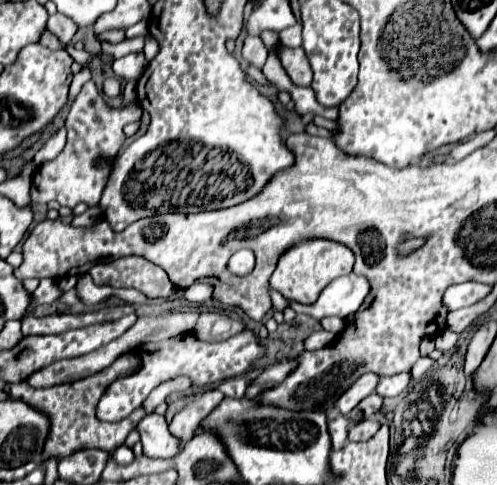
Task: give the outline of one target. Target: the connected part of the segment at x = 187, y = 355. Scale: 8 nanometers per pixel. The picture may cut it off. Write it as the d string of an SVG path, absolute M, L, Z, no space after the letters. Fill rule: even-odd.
M242 331L226 341L220 343L204 343L198 341L192 333L182 333L174 339L166 339L160 343L146 343L140 349L140 359L142 359L142 369L138 369L134 375L124 377L114 381L108 391L102 395L100 403L98 403L98 419L102 421L122 421L126 415L130 415L136 407L140 407L144 403L144 399L148 397L148 393L158 387L160 383L174 379L178 375L188 375L194 385L210 385L210 383L220 383L224 379L248 373L248 369L252 367L252 363L262 357L266 351L266 347L262 347L258 343L258 337L252 331ZM148 347L156 347L156 351L148 353Z

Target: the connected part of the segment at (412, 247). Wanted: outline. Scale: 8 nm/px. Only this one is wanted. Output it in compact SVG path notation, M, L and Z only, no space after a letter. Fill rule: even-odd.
M408 239L408 241L404 241L404 243L398 245L398 255L406 257L406 255L414 253L416 249L420 249L422 245L424 245L424 239Z

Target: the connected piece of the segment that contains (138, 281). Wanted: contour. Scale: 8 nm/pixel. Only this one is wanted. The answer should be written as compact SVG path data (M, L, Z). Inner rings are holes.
M122 257L110 263L98 263L90 269L96 285L132 287L150 299L168 299L176 293L168 275L142 257Z

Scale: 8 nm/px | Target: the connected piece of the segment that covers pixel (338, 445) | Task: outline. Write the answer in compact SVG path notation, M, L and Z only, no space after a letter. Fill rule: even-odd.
M338 415L328 423L328 433L330 433L330 443L332 451L338 451L346 445L348 441L348 419L344 415Z

